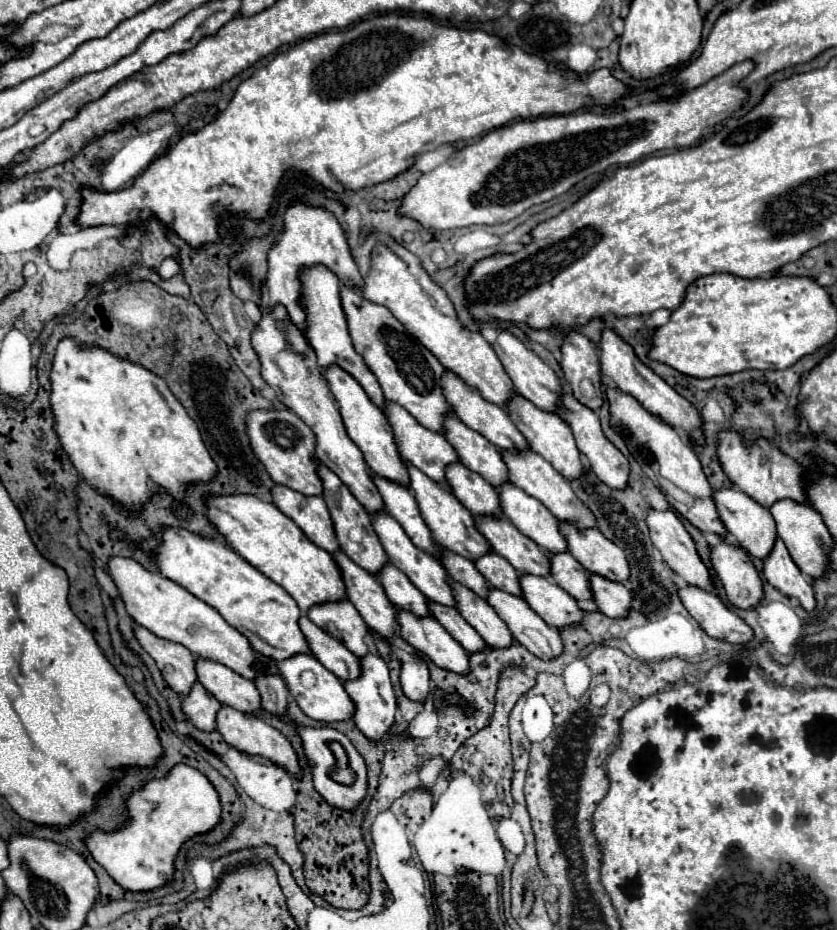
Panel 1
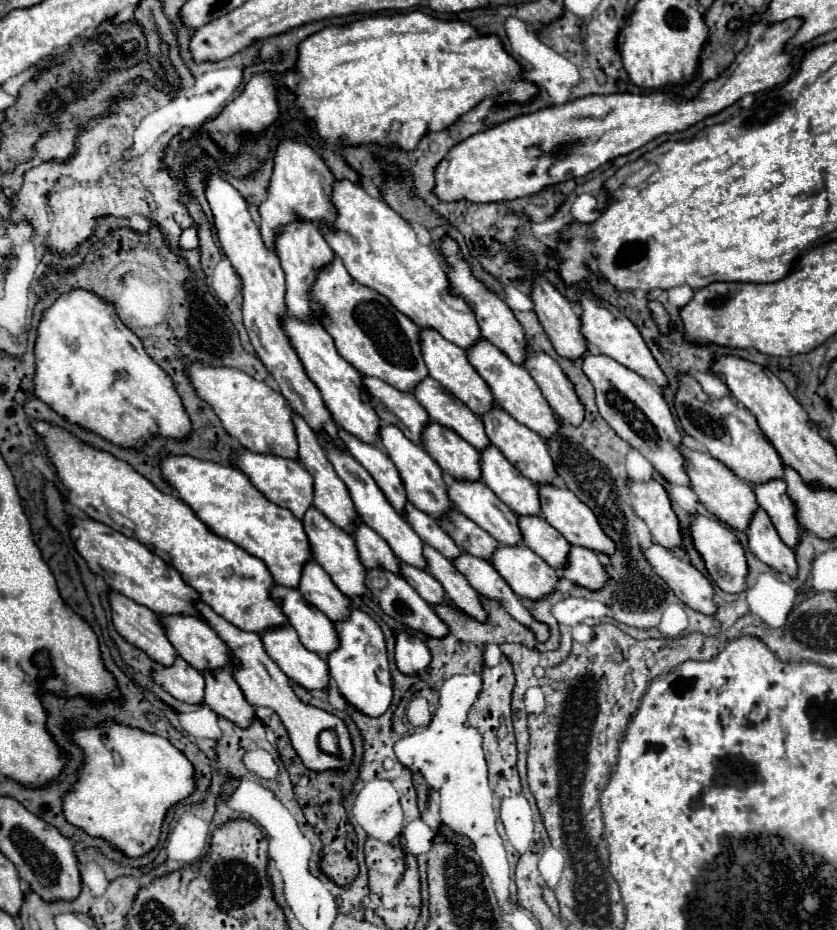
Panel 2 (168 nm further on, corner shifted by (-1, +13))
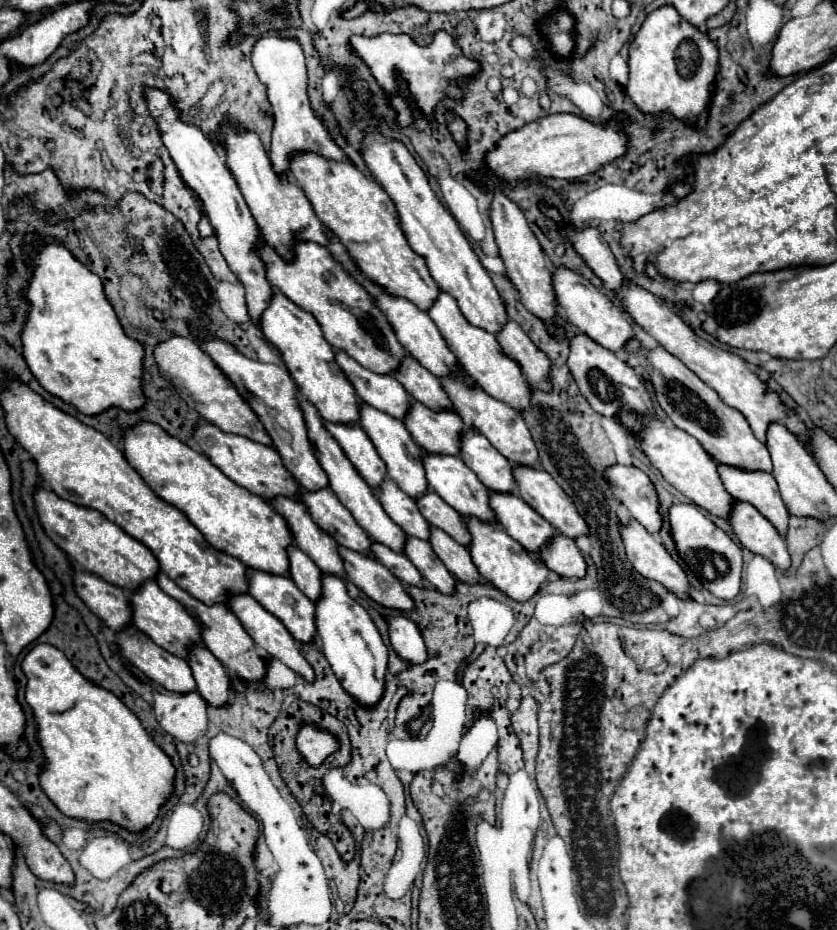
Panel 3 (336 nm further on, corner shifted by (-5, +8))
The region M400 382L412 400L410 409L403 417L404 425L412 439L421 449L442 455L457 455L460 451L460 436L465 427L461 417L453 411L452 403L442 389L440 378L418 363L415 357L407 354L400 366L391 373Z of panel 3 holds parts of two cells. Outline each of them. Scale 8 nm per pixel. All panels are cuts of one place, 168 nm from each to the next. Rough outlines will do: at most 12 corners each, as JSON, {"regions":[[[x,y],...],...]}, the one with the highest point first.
{"regions":[[[407,354],[391,373],[412,399],[453,409],[440,378]],[[412,399],[404,425],[421,449],[457,455],[465,427],[453,409]]]}

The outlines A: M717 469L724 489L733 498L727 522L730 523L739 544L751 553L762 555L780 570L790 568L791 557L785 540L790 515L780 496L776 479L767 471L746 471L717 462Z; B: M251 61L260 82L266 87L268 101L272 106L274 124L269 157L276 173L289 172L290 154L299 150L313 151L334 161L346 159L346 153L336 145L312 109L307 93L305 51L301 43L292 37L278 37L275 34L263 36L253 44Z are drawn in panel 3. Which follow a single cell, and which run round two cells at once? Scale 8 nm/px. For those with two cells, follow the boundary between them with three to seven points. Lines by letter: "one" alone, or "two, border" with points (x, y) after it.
A: two, border (733, 500), (739, 499), (749, 502), (784, 536)
B: one

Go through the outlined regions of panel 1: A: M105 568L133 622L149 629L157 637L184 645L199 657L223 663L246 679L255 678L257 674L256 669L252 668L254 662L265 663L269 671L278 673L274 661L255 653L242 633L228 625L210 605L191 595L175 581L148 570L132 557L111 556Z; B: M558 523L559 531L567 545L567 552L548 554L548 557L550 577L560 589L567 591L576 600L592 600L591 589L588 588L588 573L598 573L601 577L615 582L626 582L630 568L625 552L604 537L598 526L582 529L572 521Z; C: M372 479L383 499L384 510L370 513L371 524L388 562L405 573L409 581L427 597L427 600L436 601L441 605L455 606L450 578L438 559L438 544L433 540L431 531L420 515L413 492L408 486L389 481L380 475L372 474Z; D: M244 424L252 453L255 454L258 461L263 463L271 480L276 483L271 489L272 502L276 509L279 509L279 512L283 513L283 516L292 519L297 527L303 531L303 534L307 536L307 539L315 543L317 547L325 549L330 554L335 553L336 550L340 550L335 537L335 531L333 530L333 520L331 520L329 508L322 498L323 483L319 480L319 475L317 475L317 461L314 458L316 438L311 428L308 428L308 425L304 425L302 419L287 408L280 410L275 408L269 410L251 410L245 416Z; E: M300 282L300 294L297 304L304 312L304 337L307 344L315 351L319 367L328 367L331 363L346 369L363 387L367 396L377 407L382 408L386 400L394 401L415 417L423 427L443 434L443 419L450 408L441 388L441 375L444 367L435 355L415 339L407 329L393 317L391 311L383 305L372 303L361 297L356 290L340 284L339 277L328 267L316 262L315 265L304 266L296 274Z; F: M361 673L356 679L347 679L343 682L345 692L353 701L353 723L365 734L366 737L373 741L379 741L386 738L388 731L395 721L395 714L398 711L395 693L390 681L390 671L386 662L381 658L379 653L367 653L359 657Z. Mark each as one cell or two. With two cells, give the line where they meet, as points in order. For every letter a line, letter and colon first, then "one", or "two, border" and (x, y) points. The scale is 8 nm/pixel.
A: one
B: two, border (567, 552), (578, 562), (588, 572)
C: two, border (384, 510), (395, 519), (406, 536), (416, 546), (437, 558)
D: two, border (276, 484), (285, 484), (303, 494), (321, 496)
E: two, border (340, 284), (339, 303), (346, 319), (352, 348), (375, 377), (385, 400)
F: one

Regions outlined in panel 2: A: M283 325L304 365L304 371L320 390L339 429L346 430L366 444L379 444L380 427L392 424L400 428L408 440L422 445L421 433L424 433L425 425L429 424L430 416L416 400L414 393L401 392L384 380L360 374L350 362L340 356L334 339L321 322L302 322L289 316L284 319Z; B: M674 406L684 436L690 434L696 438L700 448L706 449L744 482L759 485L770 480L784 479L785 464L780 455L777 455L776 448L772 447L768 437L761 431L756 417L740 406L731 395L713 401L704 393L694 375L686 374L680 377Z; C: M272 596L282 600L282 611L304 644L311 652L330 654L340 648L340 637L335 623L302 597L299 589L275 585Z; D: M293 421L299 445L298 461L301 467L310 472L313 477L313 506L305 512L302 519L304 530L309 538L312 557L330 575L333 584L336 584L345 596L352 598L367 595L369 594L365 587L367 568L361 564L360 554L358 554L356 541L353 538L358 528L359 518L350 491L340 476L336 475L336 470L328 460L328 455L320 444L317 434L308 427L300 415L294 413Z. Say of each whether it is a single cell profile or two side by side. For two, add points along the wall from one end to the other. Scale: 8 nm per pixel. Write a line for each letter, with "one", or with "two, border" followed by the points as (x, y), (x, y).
A: two, border (363, 376), (363, 388), (371, 406), (384, 423)
B: one
C: one
D: two, border (313, 506), (319, 509), (342, 530), (352, 535)

